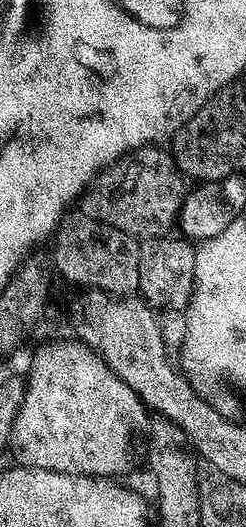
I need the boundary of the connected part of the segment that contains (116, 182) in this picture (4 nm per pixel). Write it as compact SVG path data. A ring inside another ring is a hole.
M158 145L141 147L129 155L119 159L106 168L93 183L90 184L85 195L80 200L81 214L91 219L98 219L102 223L112 225L124 233L134 236L139 241L156 239L167 234L170 226L179 222L182 213L182 202L188 194L188 183L182 171L176 165L173 154L169 150L161 151Z

